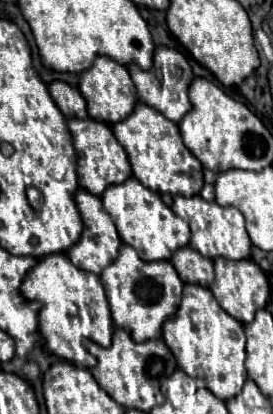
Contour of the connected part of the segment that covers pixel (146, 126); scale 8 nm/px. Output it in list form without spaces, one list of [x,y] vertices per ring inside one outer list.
[[[138,102],[126,120],[112,124],[112,132],[126,148],[134,176],[152,192],[194,196],[202,190],[204,180],[200,160],[184,146],[178,126],[172,120],[166,120],[166,116],[162,116],[162,112],[156,108]]]

